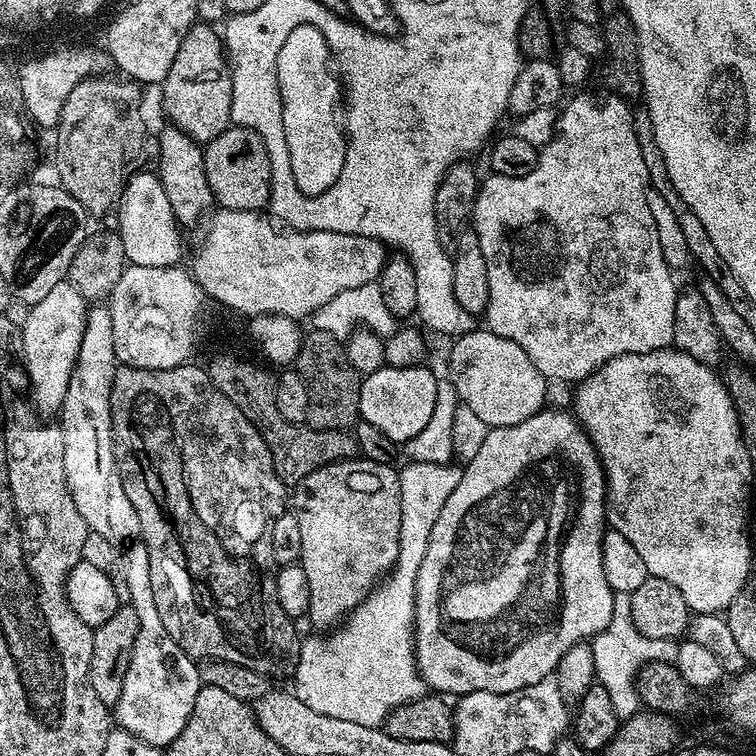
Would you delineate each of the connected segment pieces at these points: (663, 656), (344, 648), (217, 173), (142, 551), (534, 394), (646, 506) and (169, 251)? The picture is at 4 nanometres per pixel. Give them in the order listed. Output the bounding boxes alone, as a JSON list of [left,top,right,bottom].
[[590,595,676,718],[294,462,461,728],[204,126,271,212],[58,306,202,750],[448,328,548,428],[571,346,754,614],[116,170,182,268]]

